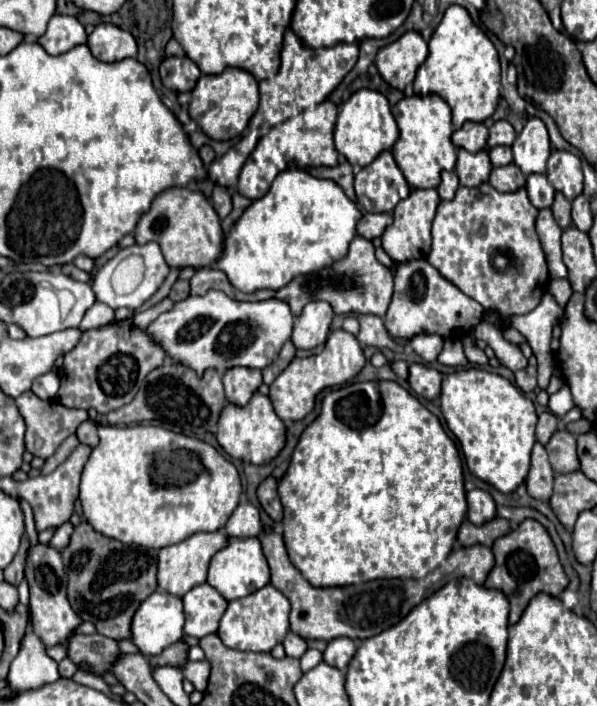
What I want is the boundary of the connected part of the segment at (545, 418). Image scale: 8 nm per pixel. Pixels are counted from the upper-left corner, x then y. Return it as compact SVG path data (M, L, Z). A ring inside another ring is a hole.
M542 412L538 416L538 424L536 424L536 440L540 444L546 444L550 440L550 436L556 432L558 428L558 418L552 412Z

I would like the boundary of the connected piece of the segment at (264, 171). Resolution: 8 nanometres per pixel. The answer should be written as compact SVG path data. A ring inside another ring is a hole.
M324 100L316 106L302 110L300 114L292 116L290 120L270 128L268 134L264 134L258 140L254 152L248 156L246 164L242 166L242 172L238 178L238 192L250 200L256 200L268 192L272 178L286 168L336 166L338 164L338 152L336 152L336 146L332 140L336 116L338 116L336 104L330 100Z

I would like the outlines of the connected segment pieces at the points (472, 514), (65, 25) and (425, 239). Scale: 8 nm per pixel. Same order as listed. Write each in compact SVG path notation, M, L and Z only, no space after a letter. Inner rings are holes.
M472 490L468 492L468 520L476 524L488 522L488 518L496 516L496 504L486 490Z
M54 14L48 22L48 30L36 40L48 54L58 56L70 48L86 42L86 30L74 16Z
M434 188L412 190L406 200L400 200L394 208L394 222L382 234L382 248L394 262L408 262L412 258L426 258L430 250L430 226L436 214L440 196Z

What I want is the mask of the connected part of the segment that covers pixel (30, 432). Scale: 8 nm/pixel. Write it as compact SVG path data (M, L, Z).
M24 392L20 398L16 398L16 404L26 422L26 450L44 460L50 458L56 452L56 448L62 444L62 440L74 434L76 428L88 418L86 410L72 410L62 406L58 400L42 400L32 392Z

